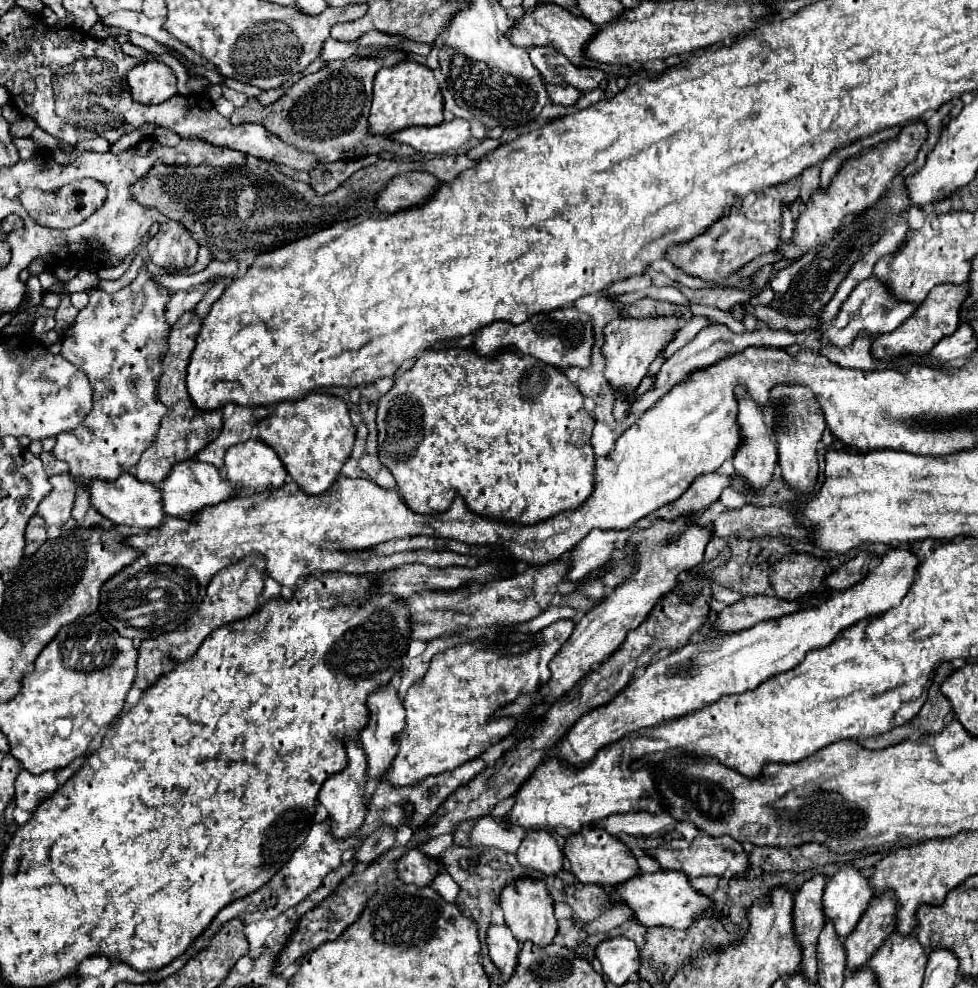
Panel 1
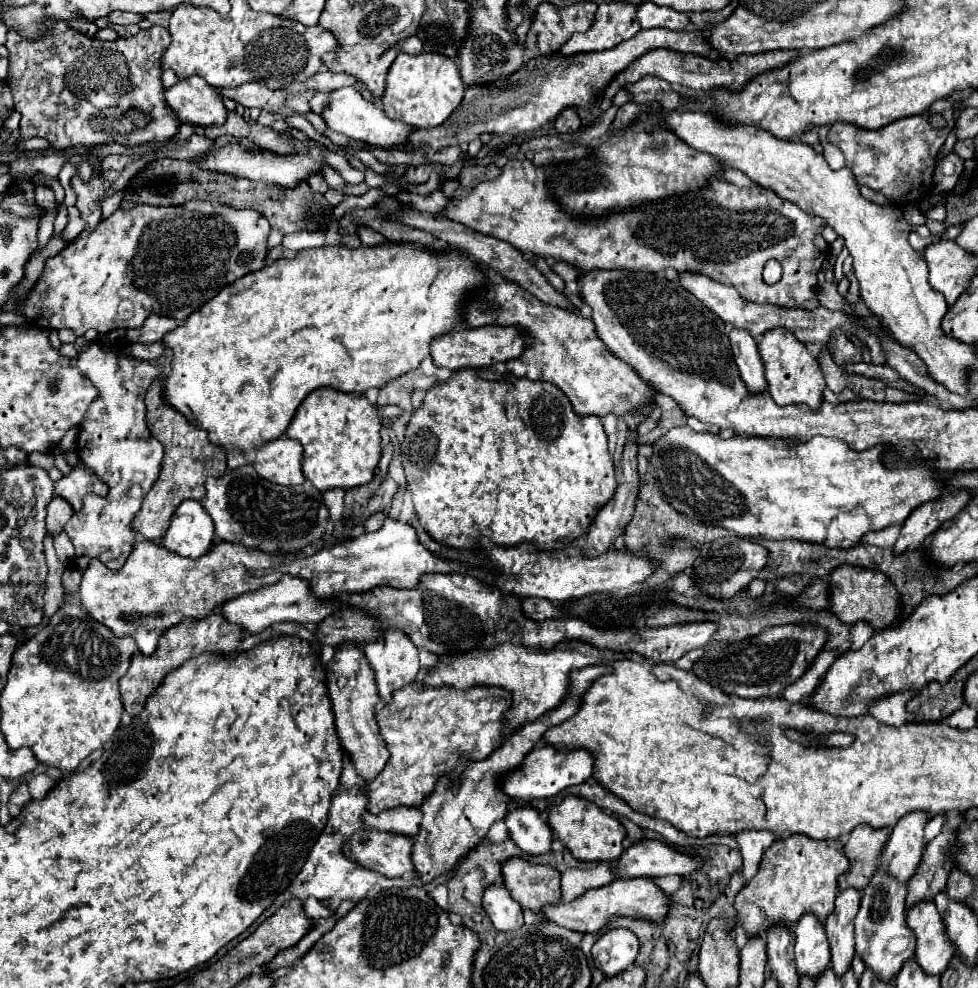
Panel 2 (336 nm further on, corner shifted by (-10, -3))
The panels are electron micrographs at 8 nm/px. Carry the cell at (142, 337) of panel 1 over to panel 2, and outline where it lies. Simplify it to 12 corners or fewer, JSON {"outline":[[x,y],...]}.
{"outline":[[90,345],[76,449],[110,491],[64,531],[116,571],[164,455],[146,427],[162,361]]}

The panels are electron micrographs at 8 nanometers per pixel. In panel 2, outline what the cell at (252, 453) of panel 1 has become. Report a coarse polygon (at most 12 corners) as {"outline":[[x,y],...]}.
{"outline":[[288,437],[256,449],[254,469],[302,485],[302,445]]}

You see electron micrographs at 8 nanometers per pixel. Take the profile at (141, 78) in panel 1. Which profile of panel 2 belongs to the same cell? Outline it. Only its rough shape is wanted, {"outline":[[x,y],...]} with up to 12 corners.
{"outline":[[200,77],[180,79],[166,101],[182,123],[224,125],[222,95]]}

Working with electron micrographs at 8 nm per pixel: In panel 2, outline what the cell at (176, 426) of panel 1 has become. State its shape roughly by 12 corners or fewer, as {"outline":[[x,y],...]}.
{"outline":[[146,393],[146,423],[164,445],[160,477],[132,529],[160,541],[186,499],[226,473],[226,451],[162,397]]}

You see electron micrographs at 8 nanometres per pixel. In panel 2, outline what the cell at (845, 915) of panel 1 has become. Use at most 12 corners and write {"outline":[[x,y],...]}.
{"outline":[[926,813],[892,827],[880,869],[908,881],[924,853]]}

